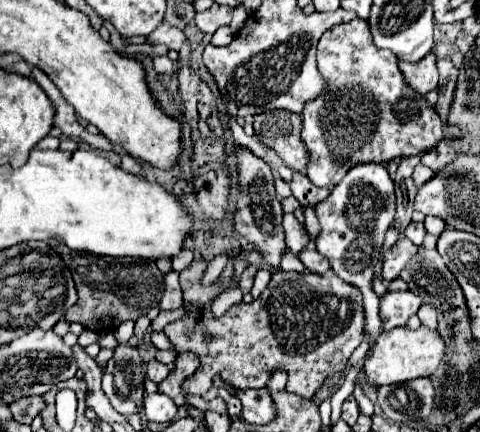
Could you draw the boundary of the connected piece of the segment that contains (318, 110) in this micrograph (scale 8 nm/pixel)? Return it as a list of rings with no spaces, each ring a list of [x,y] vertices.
[[[362,20],[362,28],[334,28],[334,38],[332,40],[326,40],[328,44],[318,44],[318,70],[322,72],[322,76],[328,80],[328,86],[324,90],[322,96],[318,96],[314,102],[306,104],[304,106],[304,112],[302,112],[302,140],[306,142],[308,146],[308,154],[310,154],[310,160],[308,160],[308,178],[312,180],[312,184],[316,186],[334,186],[338,184],[344,174],[358,162],[390,162],[394,158],[402,158],[402,156],[412,156],[412,154],[420,154],[420,152],[426,152],[428,148],[436,146],[442,138],[456,138],[460,136],[460,132],[452,126],[446,126],[440,122],[438,114],[434,112],[432,106],[426,104],[424,96],[420,96],[418,92],[414,92],[402,78],[400,70],[398,70],[398,60],[396,56],[390,52],[390,50],[378,50],[372,42],[372,36],[370,36],[370,30],[368,30],[368,22]]]

